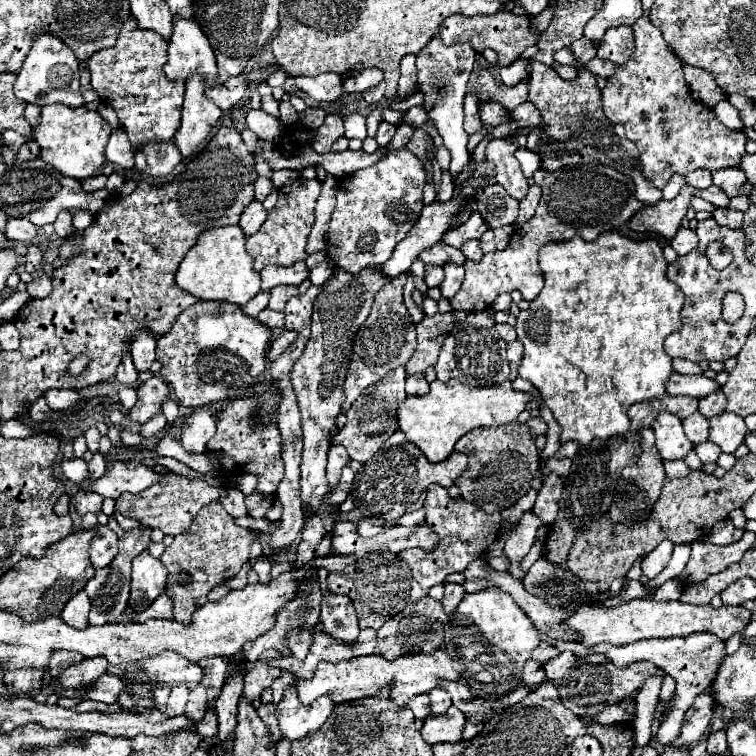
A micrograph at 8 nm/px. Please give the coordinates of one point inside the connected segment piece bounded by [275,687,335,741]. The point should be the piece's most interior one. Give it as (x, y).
(296, 721)

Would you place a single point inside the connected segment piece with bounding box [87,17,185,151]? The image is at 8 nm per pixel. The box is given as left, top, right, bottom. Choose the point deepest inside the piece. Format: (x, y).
(129, 77)

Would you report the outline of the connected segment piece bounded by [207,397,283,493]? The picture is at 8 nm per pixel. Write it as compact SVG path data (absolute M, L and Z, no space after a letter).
M253 397L233 399L225 409L218 413L217 428L215 435L210 439L207 448L211 451L225 451L235 457L237 467L243 472L232 472L232 477L241 473L253 473L259 477L257 491L259 493L275 493L277 483L283 479L283 459L281 459L281 433L277 425L267 427L253 427L251 415L253 407L259 401Z

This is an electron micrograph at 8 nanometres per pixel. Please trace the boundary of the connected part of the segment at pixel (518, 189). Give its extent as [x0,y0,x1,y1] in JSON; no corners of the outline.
[487,135,529,201]

